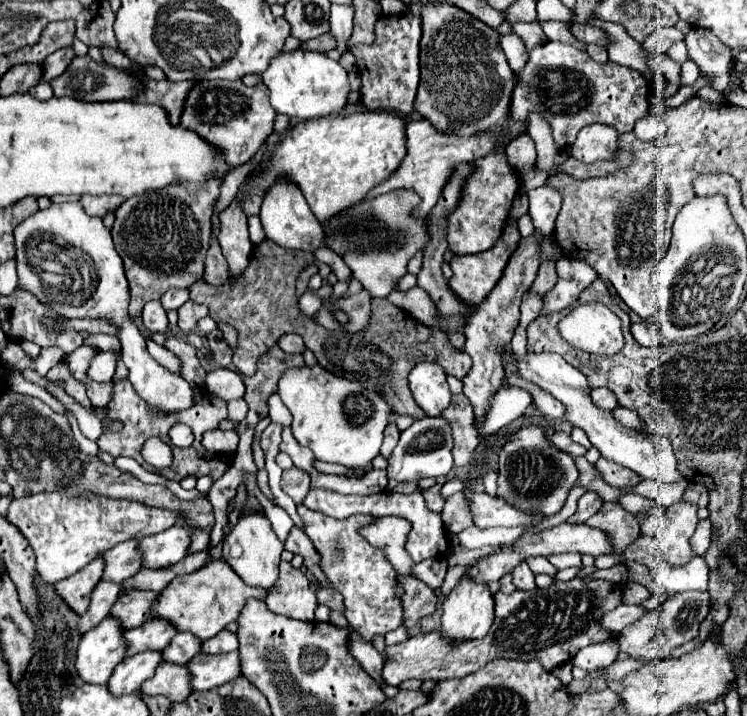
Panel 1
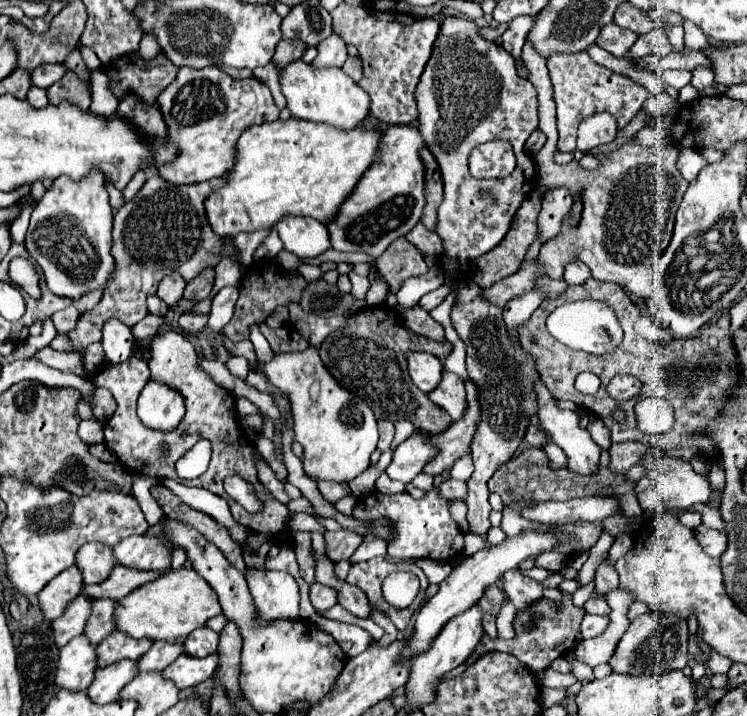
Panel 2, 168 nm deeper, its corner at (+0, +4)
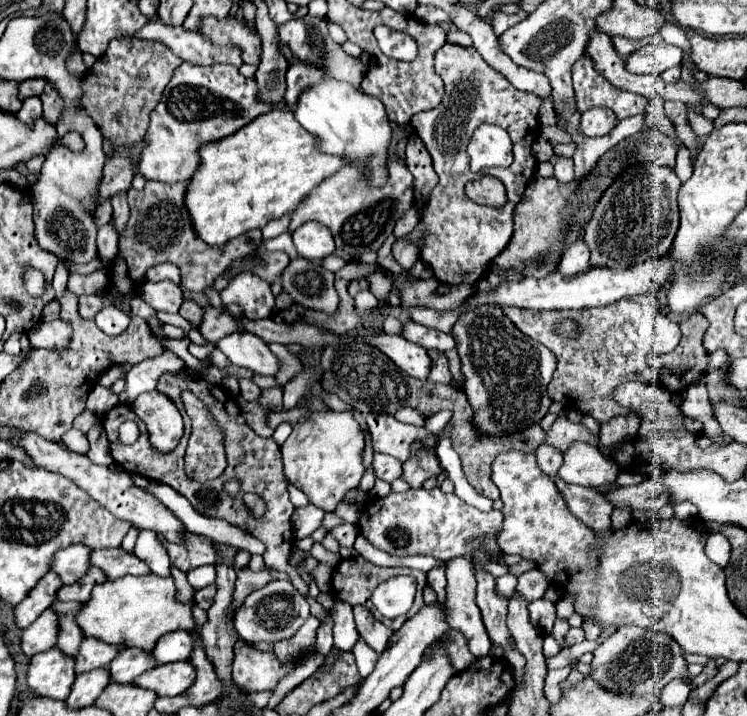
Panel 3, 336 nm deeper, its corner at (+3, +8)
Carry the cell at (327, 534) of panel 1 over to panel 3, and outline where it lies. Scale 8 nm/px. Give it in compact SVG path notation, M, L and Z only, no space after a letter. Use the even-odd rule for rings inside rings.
M362 637L359 638L358 643L356 643L356 649L354 649L352 653L354 653L354 657L356 657L356 665L358 665L360 675L366 677L366 673L374 669L376 661L378 661L378 655L366 645L366 642Z

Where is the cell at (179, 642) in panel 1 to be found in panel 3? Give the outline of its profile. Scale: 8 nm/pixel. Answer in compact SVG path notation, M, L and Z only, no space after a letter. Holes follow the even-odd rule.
M124 649L110 663L110 679L114 683L132 683L140 673L152 669L152 657L140 649Z

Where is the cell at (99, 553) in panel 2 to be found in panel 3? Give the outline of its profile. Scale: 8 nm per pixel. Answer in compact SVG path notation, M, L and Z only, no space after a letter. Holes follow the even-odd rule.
M70 545L66 549L60 549L50 563L50 571L54 571L64 585L76 583L90 567L88 551L90 549L86 545Z

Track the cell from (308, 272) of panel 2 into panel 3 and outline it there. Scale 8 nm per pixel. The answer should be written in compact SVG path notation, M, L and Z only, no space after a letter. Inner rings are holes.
M282 233L282 235L274 237L274 239L266 239L266 241L264 241L264 249L268 249L268 251L286 251L286 253L290 255L290 259L298 257L290 233Z

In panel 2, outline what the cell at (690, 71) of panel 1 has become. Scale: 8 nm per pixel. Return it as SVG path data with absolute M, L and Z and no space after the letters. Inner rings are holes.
M667 69L667 71L663 73L665 83L671 85L671 87L675 87L675 89L685 87L685 85L691 81L691 77L693 77L691 71L683 71L683 69Z

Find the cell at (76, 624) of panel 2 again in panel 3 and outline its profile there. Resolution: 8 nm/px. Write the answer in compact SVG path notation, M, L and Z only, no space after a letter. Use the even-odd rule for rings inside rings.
M46 609L26 631L20 631L20 649L26 657L48 651L56 645L58 621L52 609Z

